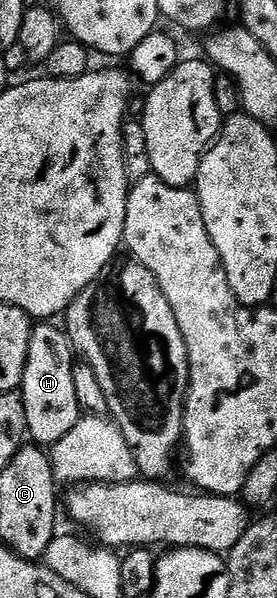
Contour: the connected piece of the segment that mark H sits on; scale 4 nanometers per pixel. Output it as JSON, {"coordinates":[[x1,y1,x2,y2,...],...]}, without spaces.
{"coordinates":[[39,324,31,331,29,356,23,373,21,393,27,416,27,433,38,445,50,448,78,424,81,417,73,372,77,365,70,338,55,324]]}

